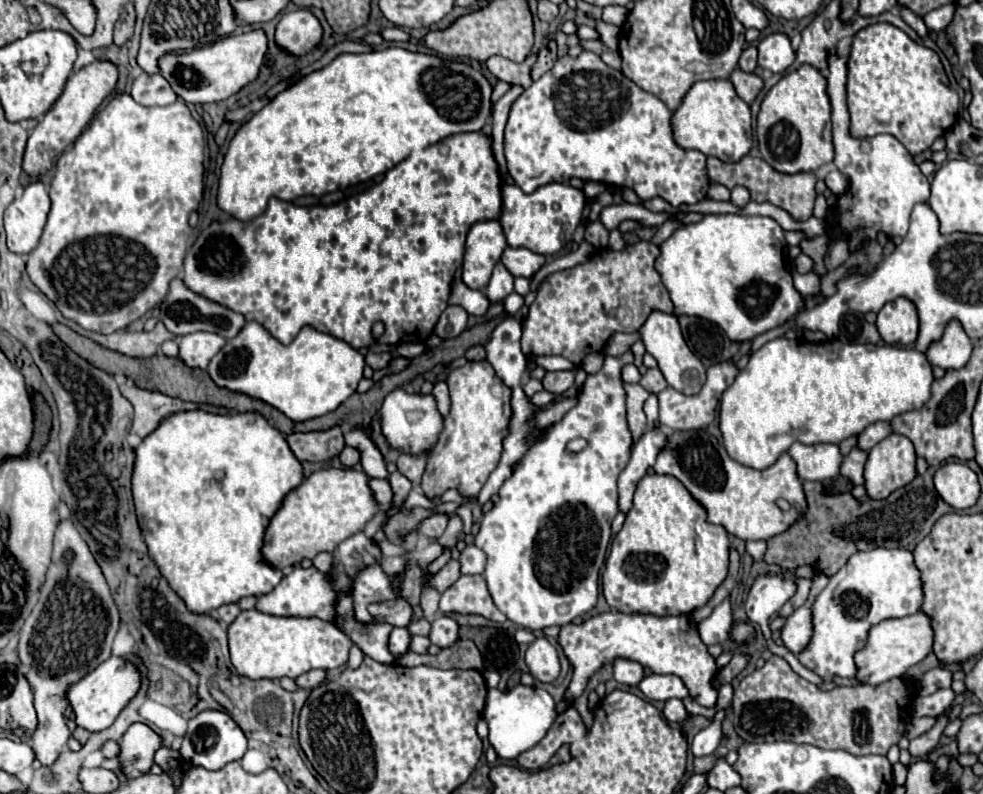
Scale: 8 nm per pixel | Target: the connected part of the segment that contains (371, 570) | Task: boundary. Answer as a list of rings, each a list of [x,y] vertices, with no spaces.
[[[370,564],[362,568],[350,588],[350,596],[354,602],[354,618],[362,624],[374,622],[374,618],[368,612],[368,606],[400,598],[402,586],[396,588],[394,584],[396,584],[396,574],[394,576],[386,574],[380,564]]]

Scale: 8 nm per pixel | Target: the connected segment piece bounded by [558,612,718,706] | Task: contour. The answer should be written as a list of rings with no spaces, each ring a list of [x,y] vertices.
[[[606,612],[594,616],[580,626],[566,624],[558,636],[570,664],[574,666],[572,682],[566,690],[566,700],[574,702],[582,696],[588,678],[604,664],[614,658],[636,660],[650,668],[654,674],[676,674],[682,678],[690,696],[702,706],[716,704],[716,690],[712,688],[712,678],[716,674],[716,662],[708,654],[706,644],[700,640],[698,628],[690,616],[654,616],[654,614],[622,614]]]

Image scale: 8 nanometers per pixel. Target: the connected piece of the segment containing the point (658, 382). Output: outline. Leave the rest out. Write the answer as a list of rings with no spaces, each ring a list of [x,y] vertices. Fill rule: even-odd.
[[[658,368],[648,370],[648,372],[642,376],[640,384],[642,384],[642,388],[646,388],[650,394],[658,394],[658,392],[662,392],[662,390],[668,386],[666,378],[662,376],[662,372],[660,372]]]

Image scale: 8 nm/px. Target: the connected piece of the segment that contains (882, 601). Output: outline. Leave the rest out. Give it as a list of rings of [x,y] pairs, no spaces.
[[[874,548],[868,552],[858,552],[818,594],[812,606],[814,636],[808,650],[798,654],[798,660],[824,680],[832,680],[832,676],[850,678],[856,674],[852,656],[864,646],[870,626],[886,618],[916,614],[920,604],[922,582],[920,572],[914,566],[912,552],[904,548]]]

